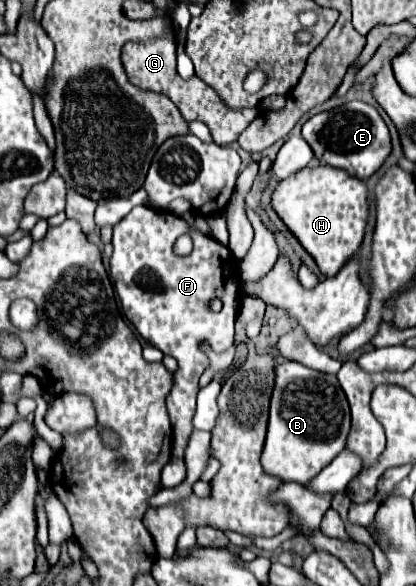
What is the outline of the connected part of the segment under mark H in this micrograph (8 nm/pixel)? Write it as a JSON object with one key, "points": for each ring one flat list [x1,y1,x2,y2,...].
{"points":[[328,165,304,167,278,183,272,205,288,229,298,237,302,247,314,257,320,271,328,277,338,273,364,239,370,207,368,187,362,179,344,173,344,169]]}

